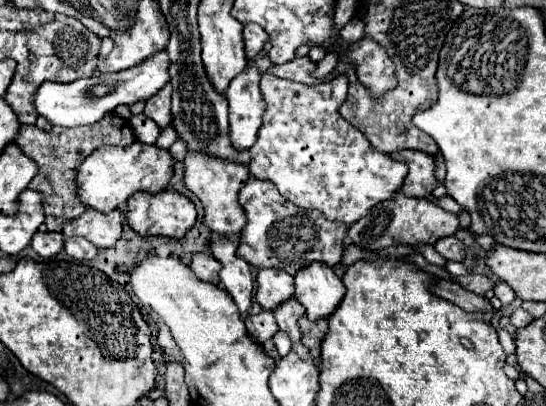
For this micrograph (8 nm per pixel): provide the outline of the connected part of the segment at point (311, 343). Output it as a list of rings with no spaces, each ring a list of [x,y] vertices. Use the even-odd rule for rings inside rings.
[[[303,314],[299,320],[299,330],[301,330],[301,344],[309,348],[313,358],[319,358],[319,344],[321,338],[327,334],[327,320],[325,318],[309,320],[307,314]]]

